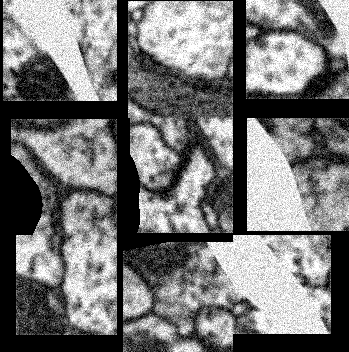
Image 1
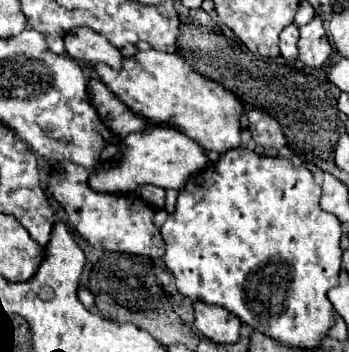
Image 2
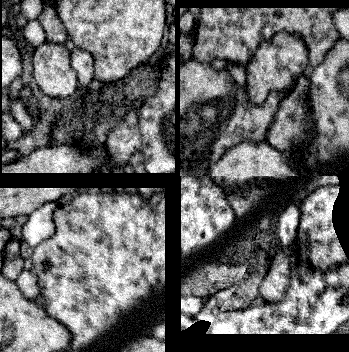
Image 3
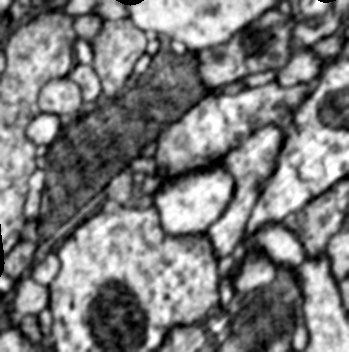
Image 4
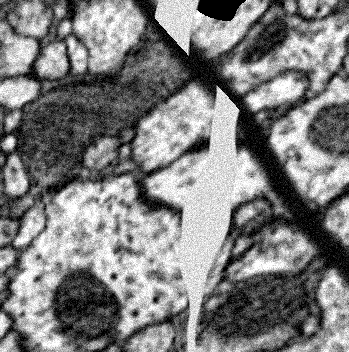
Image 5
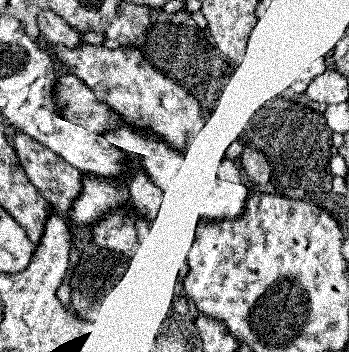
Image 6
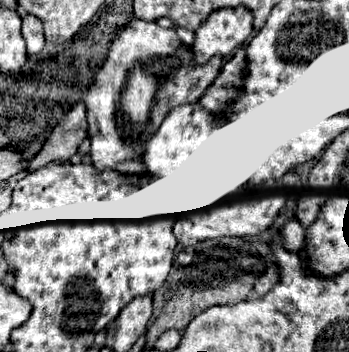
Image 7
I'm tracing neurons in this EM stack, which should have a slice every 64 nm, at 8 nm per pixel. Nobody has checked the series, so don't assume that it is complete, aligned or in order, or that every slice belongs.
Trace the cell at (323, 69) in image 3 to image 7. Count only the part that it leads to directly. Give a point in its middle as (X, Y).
(297, 46)

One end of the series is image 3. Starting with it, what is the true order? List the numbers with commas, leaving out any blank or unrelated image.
3, 7, 1, 2, 5, 6, 4

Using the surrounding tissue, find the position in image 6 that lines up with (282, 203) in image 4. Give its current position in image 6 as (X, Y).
(90, 162)

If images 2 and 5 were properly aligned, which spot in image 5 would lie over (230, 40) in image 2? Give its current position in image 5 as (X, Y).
(135, 61)

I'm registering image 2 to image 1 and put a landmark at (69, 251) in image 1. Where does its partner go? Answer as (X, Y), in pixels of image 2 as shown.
(169, 227)

